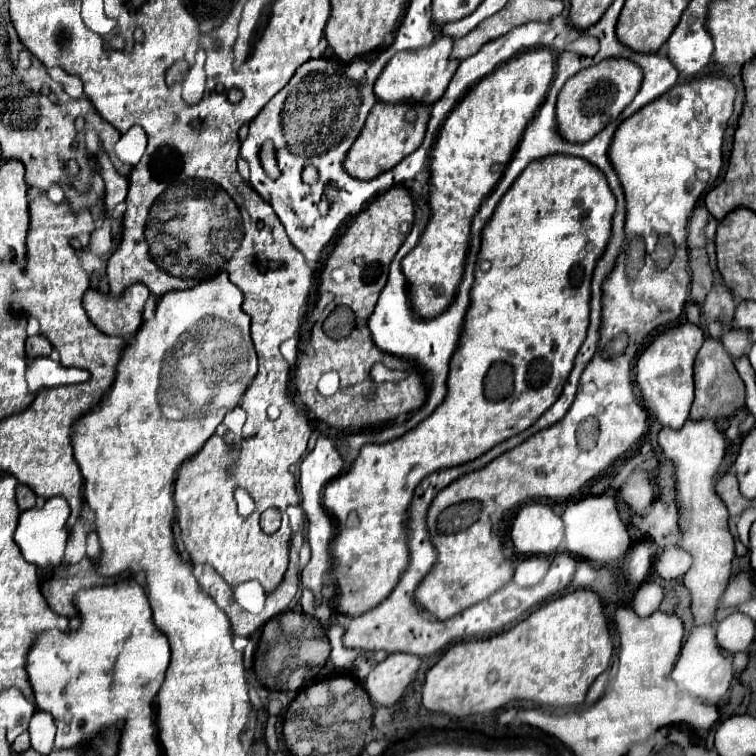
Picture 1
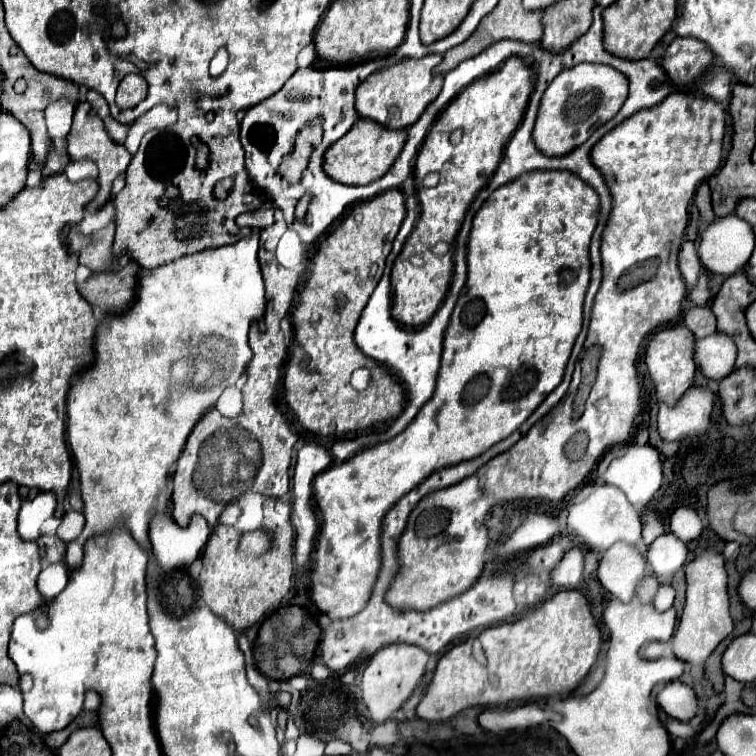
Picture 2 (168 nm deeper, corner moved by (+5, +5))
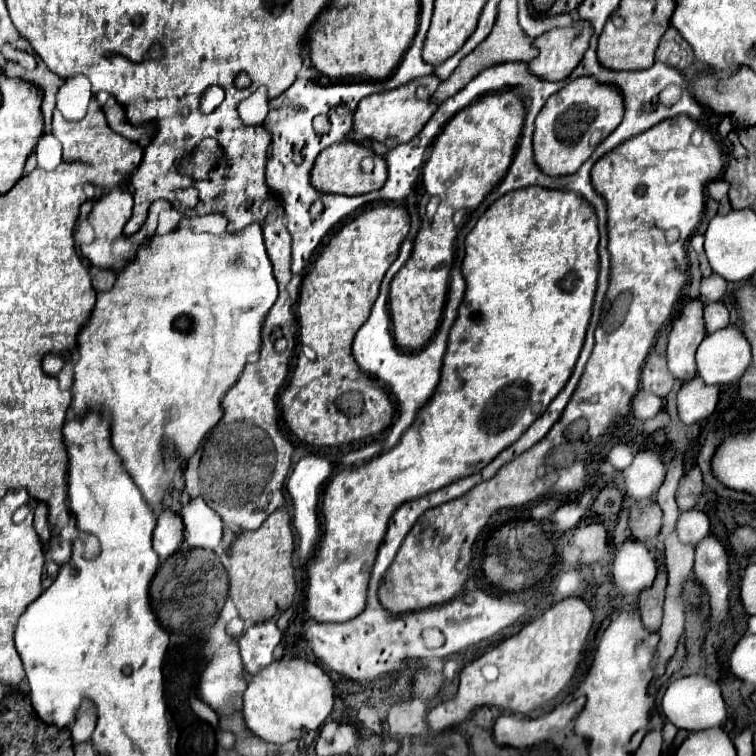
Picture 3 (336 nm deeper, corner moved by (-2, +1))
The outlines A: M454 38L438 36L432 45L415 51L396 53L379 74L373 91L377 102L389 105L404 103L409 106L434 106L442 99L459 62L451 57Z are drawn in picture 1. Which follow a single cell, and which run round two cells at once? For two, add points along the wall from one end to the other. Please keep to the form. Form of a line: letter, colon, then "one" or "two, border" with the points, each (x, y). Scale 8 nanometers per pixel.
A: one

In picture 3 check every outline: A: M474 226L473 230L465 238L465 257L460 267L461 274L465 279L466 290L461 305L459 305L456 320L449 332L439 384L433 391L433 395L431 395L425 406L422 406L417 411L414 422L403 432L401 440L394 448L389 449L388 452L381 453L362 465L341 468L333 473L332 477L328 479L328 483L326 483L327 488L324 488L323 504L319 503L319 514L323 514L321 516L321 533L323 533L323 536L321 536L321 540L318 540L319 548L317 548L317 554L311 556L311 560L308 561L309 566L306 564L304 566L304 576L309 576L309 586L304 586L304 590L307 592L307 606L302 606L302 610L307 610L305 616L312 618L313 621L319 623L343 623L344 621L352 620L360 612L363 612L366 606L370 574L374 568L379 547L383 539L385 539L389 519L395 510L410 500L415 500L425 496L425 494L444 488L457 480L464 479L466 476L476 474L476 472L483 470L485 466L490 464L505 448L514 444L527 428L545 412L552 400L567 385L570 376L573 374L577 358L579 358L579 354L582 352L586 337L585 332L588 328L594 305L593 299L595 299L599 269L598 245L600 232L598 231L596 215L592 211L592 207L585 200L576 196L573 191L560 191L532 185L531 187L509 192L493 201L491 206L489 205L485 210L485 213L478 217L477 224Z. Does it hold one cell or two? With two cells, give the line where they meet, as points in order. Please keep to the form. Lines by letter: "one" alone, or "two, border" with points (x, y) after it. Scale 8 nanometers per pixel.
A: one

